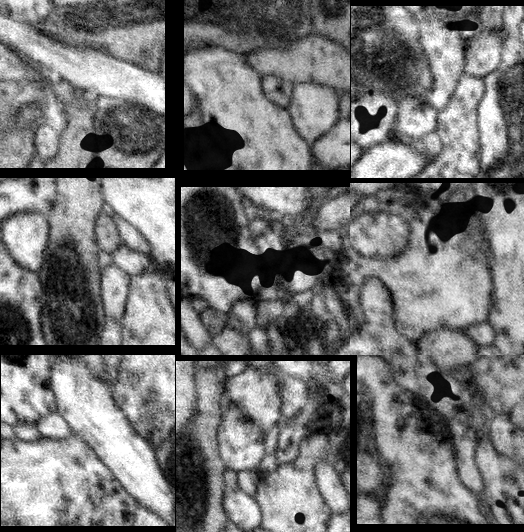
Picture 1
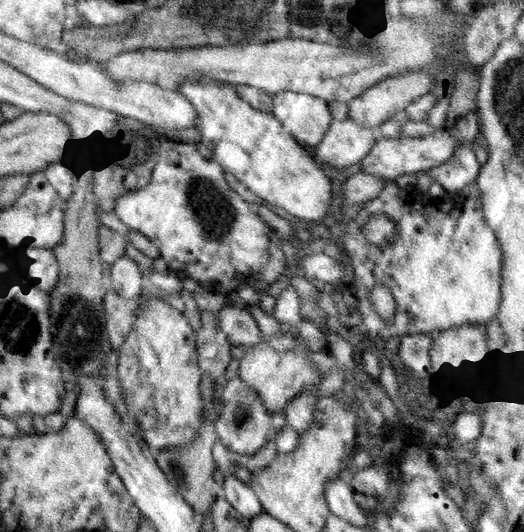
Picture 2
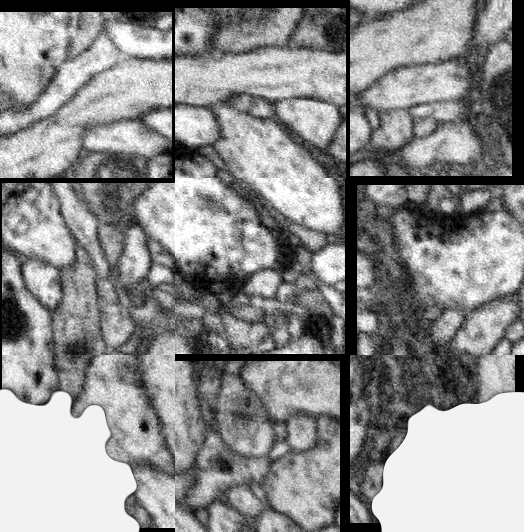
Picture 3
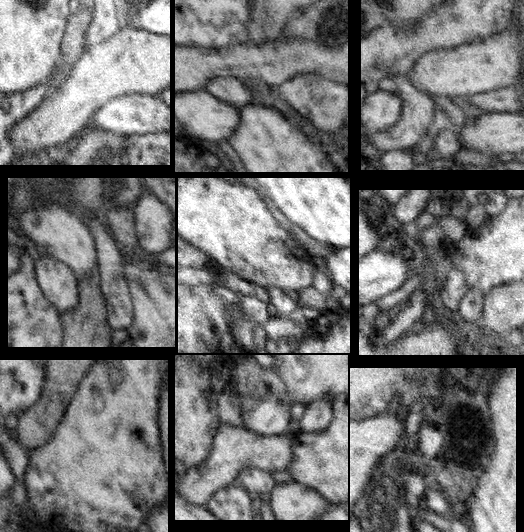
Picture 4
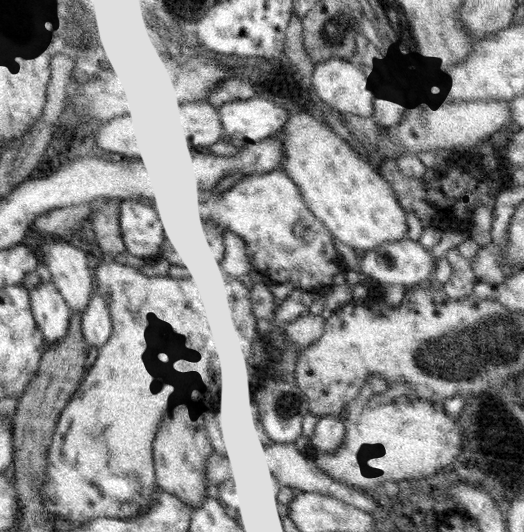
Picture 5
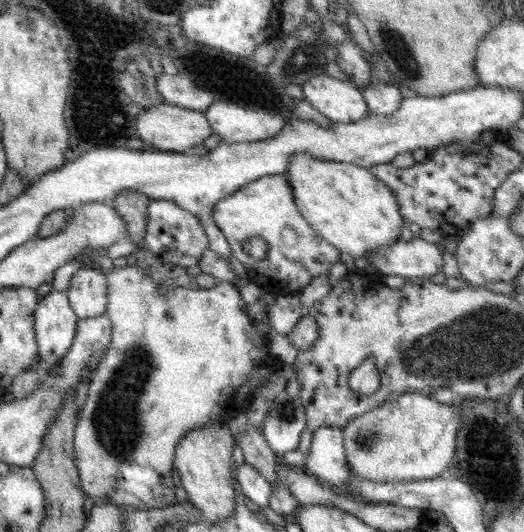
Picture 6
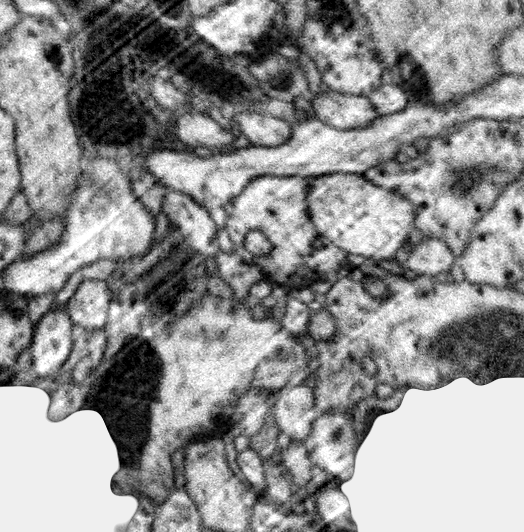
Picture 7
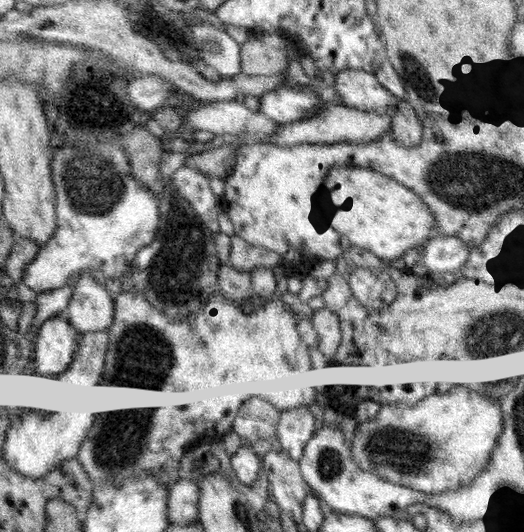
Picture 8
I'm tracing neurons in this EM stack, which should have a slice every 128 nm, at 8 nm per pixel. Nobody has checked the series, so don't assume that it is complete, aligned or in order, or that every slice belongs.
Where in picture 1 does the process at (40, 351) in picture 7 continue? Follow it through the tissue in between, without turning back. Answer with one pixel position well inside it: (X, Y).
(27, 235)

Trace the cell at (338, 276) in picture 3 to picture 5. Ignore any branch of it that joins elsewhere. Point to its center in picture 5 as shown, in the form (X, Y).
(406, 263)

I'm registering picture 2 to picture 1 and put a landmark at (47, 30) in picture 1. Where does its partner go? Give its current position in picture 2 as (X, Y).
(47, 48)

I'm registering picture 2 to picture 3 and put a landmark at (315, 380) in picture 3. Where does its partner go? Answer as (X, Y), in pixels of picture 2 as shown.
(326, 374)

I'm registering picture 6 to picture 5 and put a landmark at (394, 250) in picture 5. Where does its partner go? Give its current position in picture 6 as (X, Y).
(380, 245)

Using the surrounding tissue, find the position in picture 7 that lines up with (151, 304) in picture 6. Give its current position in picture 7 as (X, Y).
(152, 310)

